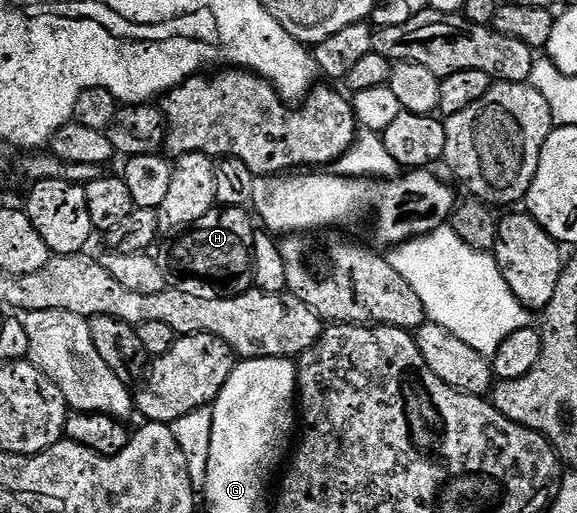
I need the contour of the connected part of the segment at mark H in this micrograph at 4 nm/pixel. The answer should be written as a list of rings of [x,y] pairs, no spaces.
[[[216,207],[201,215],[197,223],[182,230],[174,238],[176,241],[172,243],[171,250],[167,253],[168,259],[171,260],[170,272],[184,273],[187,277],[208,281],[209,284],[219,288],[216,290],[227,295],[252,288],[251,268],[257,225],[252,214],[250,212],[247,214],[247,211],[243,207]]]

